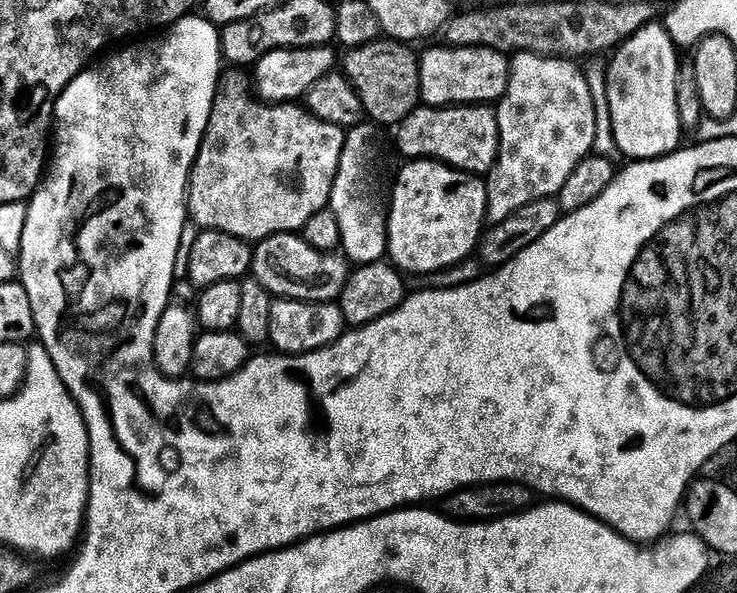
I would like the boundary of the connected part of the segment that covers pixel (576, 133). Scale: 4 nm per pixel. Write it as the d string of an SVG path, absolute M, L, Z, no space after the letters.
M517 51L511 57L508 88L496 108L500 149L496 164L486 176L489 221L505 220L530 202L559 197L562 186L566 186L566 178L574 174L574 166L595 149L592 147L596 144L596 104L592 101L592 88L576 64L579 63L572 58L539 56L528 51Z

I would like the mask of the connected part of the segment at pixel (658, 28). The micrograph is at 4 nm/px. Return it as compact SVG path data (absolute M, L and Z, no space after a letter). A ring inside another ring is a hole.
M658 22L646 24L613 53L606 72L606 104L632 104L636 126L684 126L680 110L680 55L667 29Z

